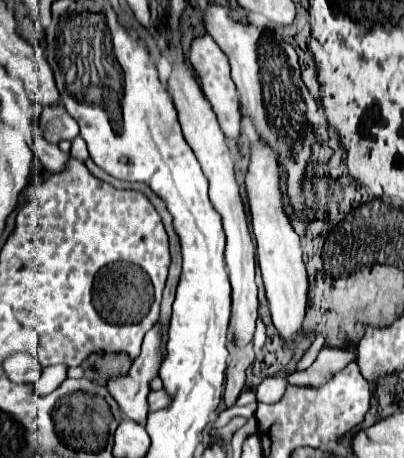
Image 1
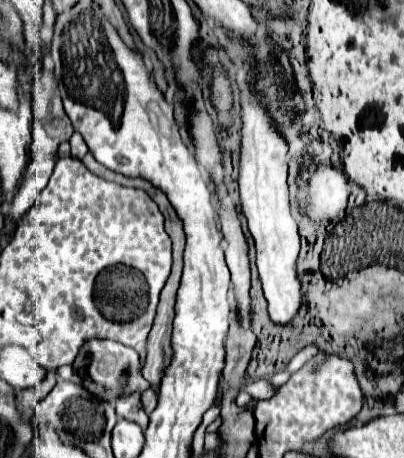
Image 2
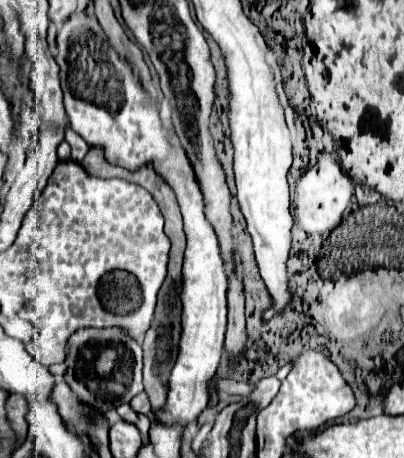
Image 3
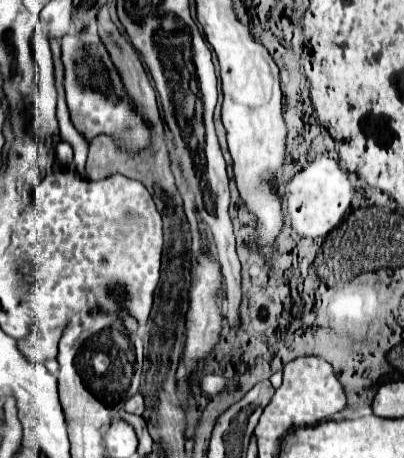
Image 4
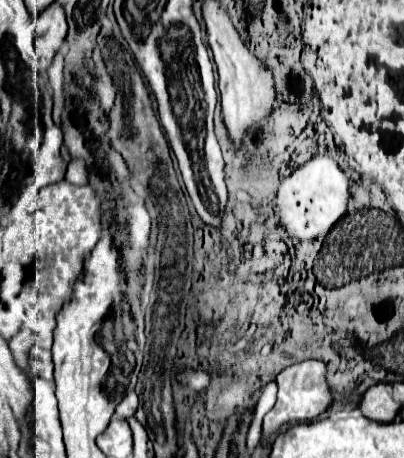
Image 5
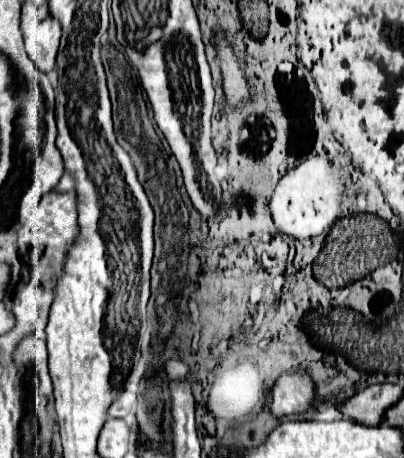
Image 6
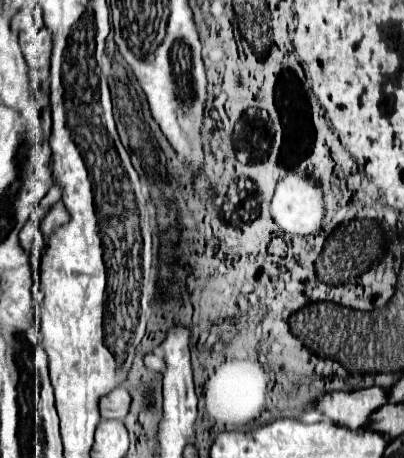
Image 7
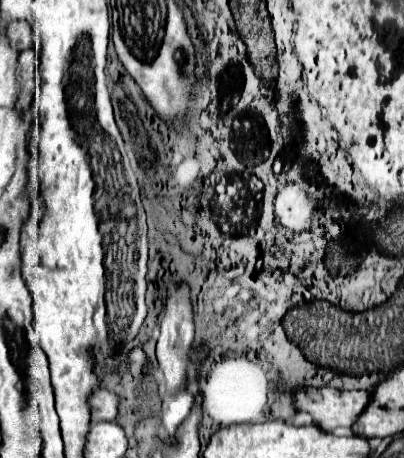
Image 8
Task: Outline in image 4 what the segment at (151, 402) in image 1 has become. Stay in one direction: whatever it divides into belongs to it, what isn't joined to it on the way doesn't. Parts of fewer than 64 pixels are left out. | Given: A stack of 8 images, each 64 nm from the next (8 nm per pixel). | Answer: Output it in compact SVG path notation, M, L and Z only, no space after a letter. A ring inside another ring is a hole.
M134 394L132 398L128 398L122 410L124 412L130 412L130 414L142 414L144 412L144 400L142 400L142 396L140 394Z

